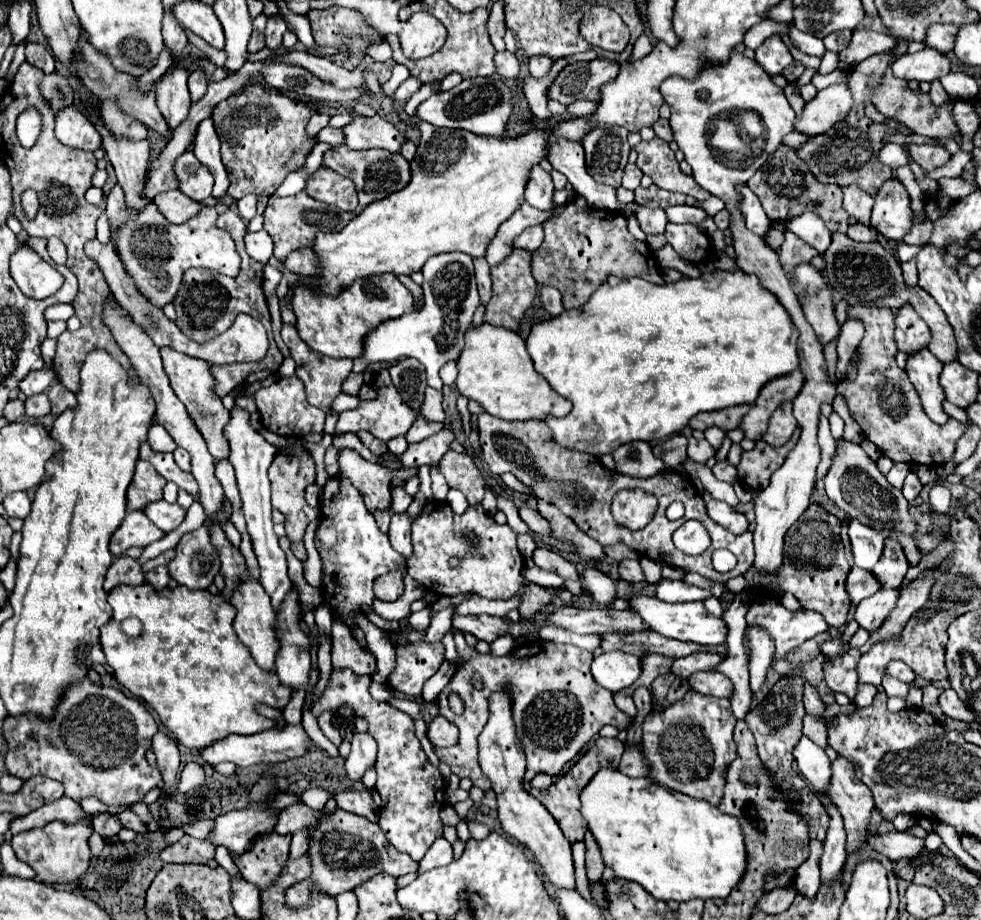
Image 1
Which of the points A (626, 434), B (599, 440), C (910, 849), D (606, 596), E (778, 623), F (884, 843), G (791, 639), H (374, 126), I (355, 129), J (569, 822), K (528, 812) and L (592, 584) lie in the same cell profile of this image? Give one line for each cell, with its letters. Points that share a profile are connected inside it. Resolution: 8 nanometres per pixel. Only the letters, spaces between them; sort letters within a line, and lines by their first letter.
A B
C F
D L
E G
H I
J
K

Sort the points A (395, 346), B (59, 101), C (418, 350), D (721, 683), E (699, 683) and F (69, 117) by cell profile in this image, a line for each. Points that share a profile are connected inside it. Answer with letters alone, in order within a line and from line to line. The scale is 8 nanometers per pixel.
A C
B
D E
F

